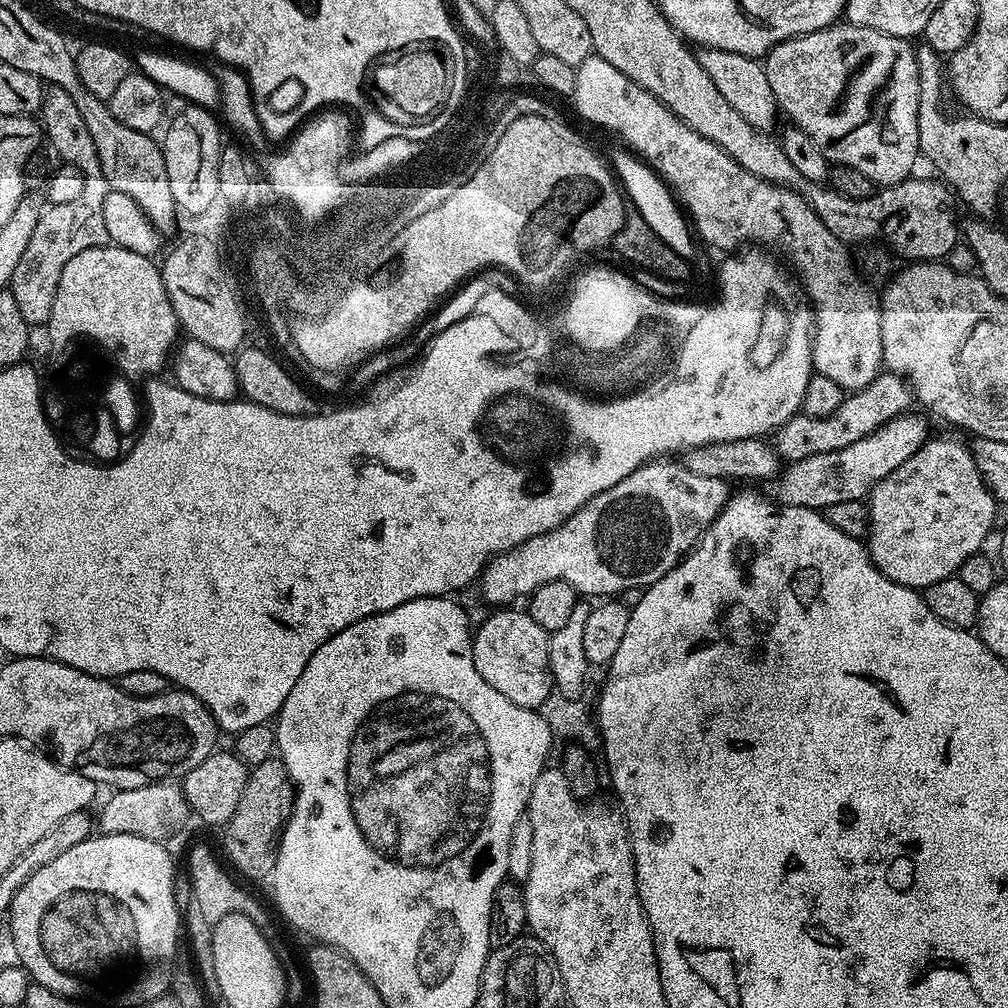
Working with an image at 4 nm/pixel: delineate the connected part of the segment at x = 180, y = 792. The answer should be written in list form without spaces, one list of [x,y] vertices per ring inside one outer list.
[[[171,779],[157,780],[137,788],[122,788],[113,791],[111,795],[100,808],[100,824],[98,820],[99,831],[106,836],[134,834],[138,838],[168,842],[168,839],[178,835],[183,830],[184,823],[190,820],[184,789]]]

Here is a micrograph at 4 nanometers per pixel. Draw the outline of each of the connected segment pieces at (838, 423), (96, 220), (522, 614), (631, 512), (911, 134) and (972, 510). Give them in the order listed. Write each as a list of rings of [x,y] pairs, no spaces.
[[[884,370],[874,378],[874,382],[870,382],[870,386],[862,386],[856,392],[847,393],[834,414],[791,416],[783,426],[776,429],[770,443],[784,462],[814,458],[814,454],[830,454],[830,450],[842,450],[842,446],[850,446],[850,442],[866,438],[866,434],[872,434],[878,430],[878,426],[905,415],[913,404],[914,397],[908,381],[903,376]]]
[[[93,176],[93,180],[91,177],[82,186],[79,198],[51,205],[50,210],[41,211],[38,226],[34,226],[34,234],[26,250],[22,250],[22,258],[12,275],[10,290],[14,294],[14,302],[18,302],[22,318],[26,318],[29,326],[47,325],[50,310],[54,310],[54,294],[58,294],[58,278],[62,278],[66,262],[82,254],[82,250],[101,248],[109,243],[106,221],[102,219],[102,202],[106,202],[106,194],[110,189],[104,176]]]
[[[496,610],[484,620],[480,629],[475,629],[472,638],[472,657],[478,674],[498,694],[510,698],[514,706],[544,708],[548,696],[553,695],[554,685],[548,665],[548,637],[550,635],[527,611]]]
[[[657,458],[643,464],[634,474],[622,478],[610,490],[602,490],[586,506],[582,506],[562,526],[546,534],[538,534],[518,548],[501,552],[484,565],[478,577],[480,592],[484,600],[492,606],[512,606],[516,599],[531,596],[538,586],[546,582],[561,580],[570,582],[581,597],[616,598],[619,592],[628,592],[631,588],[643,590],[661,580],[666,573],[673,571],[683,557],[696,547],[696,541],[708,531],[708,525],[723,513],[730,499],[729,485],[718,478],[706,478],[686,470],[683,463],[671,464],[671,459]]]
[[[837,22],[828,28],[814,30],[810,34],[802,34],[790,38],[781,44],[775,44],[768,51],[768,55],[763,57],[763,68],[766,78],[769,79],[770,87],[774,92],[774,98],[779,104],[779,111],[784,116],[788,115],[793,125],[802,129],[806,134],[810,134],[810,142],[822,150],[822,154],[827,158],[829,165],[839,166],[844,170],[851,170],[858,174],[866,174],[875,185],[888,187],[900,184],[909,179],[916,168],[916,160],[920,156],[920,143],[918,142],[918,106],[920,105],[920,79],[918,78],[918,62],[916,61],[916,48],[909,41],[882,34],[878,30],[870,30],[866,26],[858,26],[847,22]]]
[[[930,438],[898,470],[886,474],[866,497],[868,507],[868,558],[884,579],[898,582],[901,588],[927,590],[934,582],[957,575],[962,562],[985,546],[984,539],[992,532],[998,501],[984,484],[982,474],[972,457],[971,447],[960,440]]]

